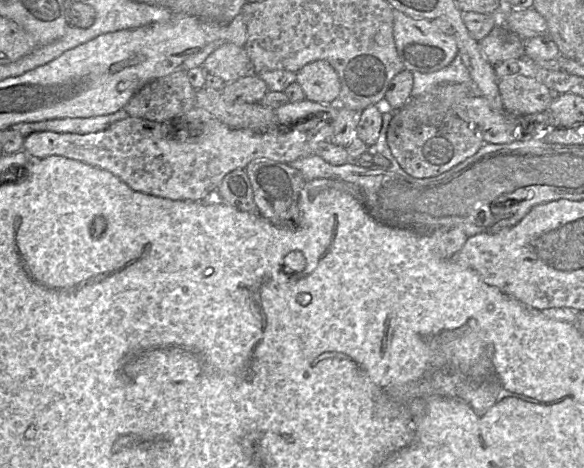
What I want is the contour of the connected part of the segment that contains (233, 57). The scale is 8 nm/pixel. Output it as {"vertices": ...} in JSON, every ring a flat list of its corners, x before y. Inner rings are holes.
{"vertices":[[222,43,204,61,207,74,221,78,226,84,252,73,250,58,244,49,233,43]]}

